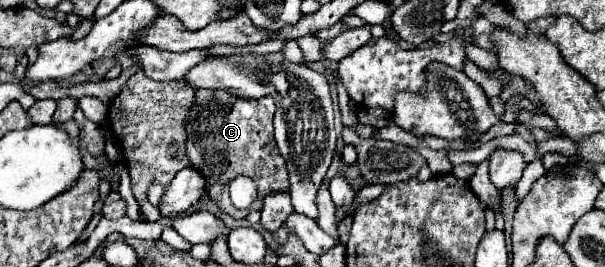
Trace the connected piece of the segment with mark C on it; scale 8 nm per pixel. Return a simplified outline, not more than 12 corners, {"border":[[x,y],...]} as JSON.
{"border":[[197,89],[185,119],[187,157],[215,205],[243,219],[209,191],[247,175],[287,191],[273,139],[275,101]]}

